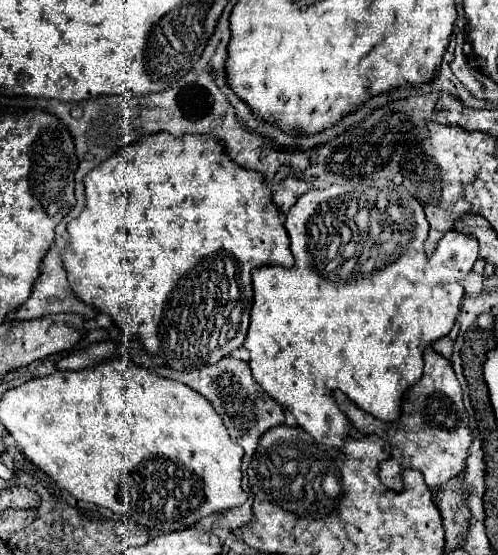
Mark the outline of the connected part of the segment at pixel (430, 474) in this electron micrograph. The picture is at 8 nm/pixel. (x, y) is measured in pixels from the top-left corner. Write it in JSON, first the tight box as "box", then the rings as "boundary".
{"box":[333,347,471,491],"boundary":[[[427,347],[423,353],[425,371],[423,377],[411,385],[403,399],[401,399],[401,415],[395,423],[385,423],[365,411],[361,411],[353,401],[349,401],[341,391],[333,391],[333,399],[339,405],[339,409],[347,415],[351,425],[359,429],[361,433],[373,433],[377,431],[379,437],[387,439],[393,453],[389,459],[379,463],[379,479],[383,485],[387,485],[391,491],[401,491],[401,471],[411,467],[423,473],[425,483],[435,489],[439,485],[445,485],[449,479],[459,475],[465,469],[467,449],[471,443],[471,431],[467,425],[467,413],[463,407],[463,393],[459,387],[459,381],[455,379],[451,361],[439,355],[435,349]]]}

